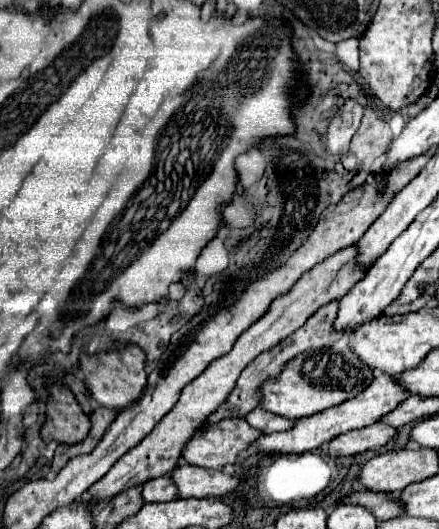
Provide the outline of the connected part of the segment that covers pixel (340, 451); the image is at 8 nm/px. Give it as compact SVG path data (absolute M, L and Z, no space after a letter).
M377 422L369 428L359 428L349 434L343 434L341 438L333 438L333 442L329 442L327 450L329 450L331 458L353 456L353 454L367 452L367 450L379 450L389 440L393 440L395 434L397 434L397 428L393 428L385 422Z

